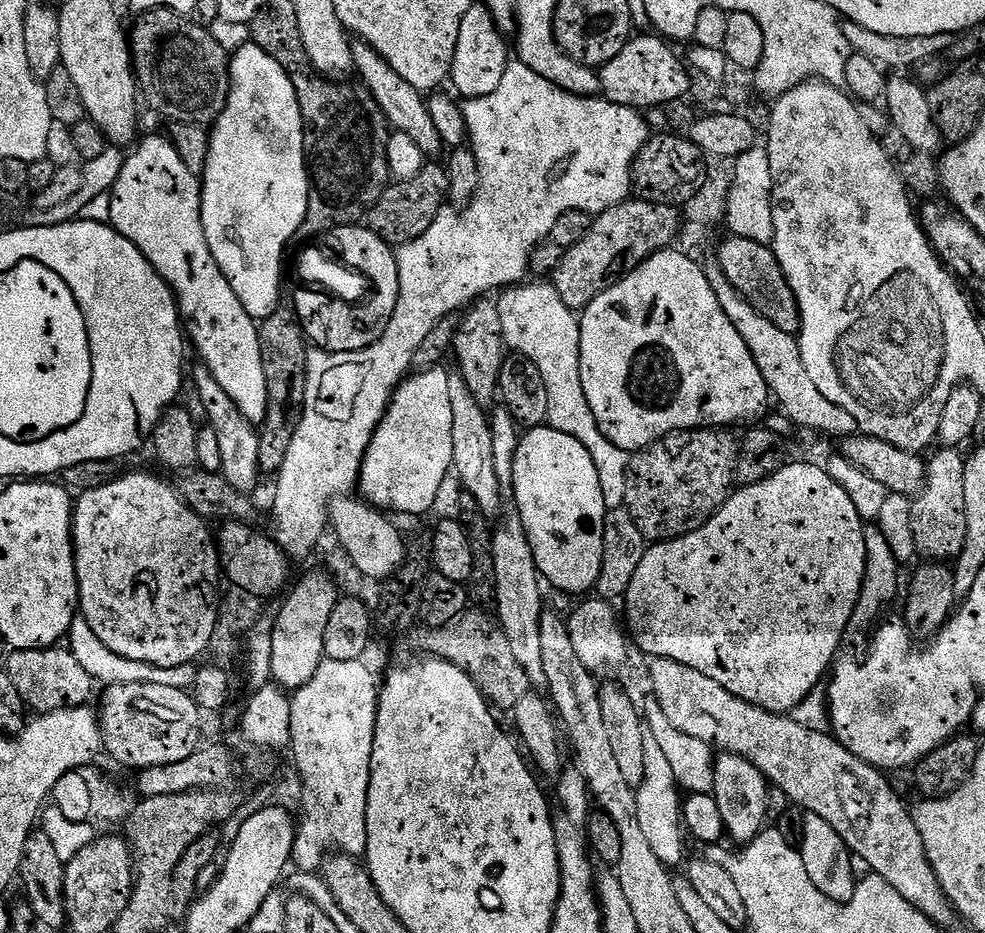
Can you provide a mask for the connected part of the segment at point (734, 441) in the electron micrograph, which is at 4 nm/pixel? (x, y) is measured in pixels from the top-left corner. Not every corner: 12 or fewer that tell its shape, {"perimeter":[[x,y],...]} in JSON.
{"perimeter":[[672,432],[631,453],[645,541],[698,530],[732,495],[740,440]]}

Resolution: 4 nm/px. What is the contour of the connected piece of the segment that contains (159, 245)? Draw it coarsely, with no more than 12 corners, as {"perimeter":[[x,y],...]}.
{"perimeter":[[171,139],[127,153],[110,224],[171,288],[199,359],[259,426],[260,329]]}

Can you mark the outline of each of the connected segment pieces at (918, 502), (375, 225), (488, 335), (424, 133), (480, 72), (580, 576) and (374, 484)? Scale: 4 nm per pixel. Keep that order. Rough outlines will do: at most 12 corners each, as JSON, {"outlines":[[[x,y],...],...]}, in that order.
{"outlines":[[[966,456],[927,461],[912,500],[921,557],[952,562],[966,546]],[[428,162],[389,183],[370,227],[393,246],[416,240],[446,207],[448,174]],[[481,298],[463,313],[455,367],[480,404],[497,399],[502,314]],[[366,43],[352,62],[395,131],[425,157],[440,135],[422,93]],[[490,10],[462,18],[450,84],[465,101],[498,90],[510,44]],[[527,429],[510,489],[541,577],[588,592],[610,509],[586,446]],[[449,369],[401,380],[360,471],[389,513],[430,511],[453,471]]]}

